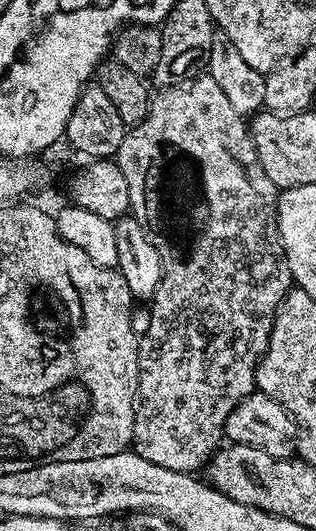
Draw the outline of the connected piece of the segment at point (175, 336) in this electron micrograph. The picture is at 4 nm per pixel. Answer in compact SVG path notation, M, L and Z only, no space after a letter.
M205 73L196 75L186 83L161 89L152 98L146 117L134 124L126 132L123 143L119 143L119 151L115 158L119 171L123 171L123 179L127 179L129 188L129 203L132 212L138 213L147 226L147 232L155 251L159 251L161 260L161 282L151 298L151 327L147 333L139 337L137 358L139 359L139 379L137 380L137 410L133 420L132 448L143 459L155 463L159 467L167 467L180 473L198 472L197 468L204 466L215 450L222 444L223 430L231 411L248 393L254 392L257 380L257 365L261 356L269 346L269 336L273 330L273 321L277 318L277 308L281 300L289 294L294 284L289 264L285 258L285 249L281 245L281 237L277 233L277 198L279 190L271 179L267 179L267 171L257 158L253 146L253 137L249 134L246 118L235 107L231 107L227 95L224 97L203 97L205 95Z

